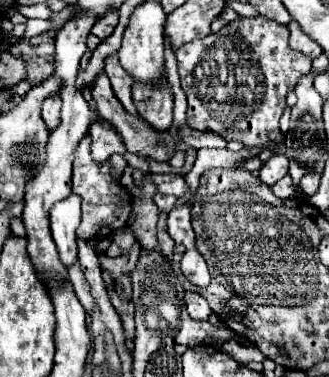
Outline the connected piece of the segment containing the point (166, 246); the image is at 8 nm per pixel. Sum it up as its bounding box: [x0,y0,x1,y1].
[157,213,175,259]

